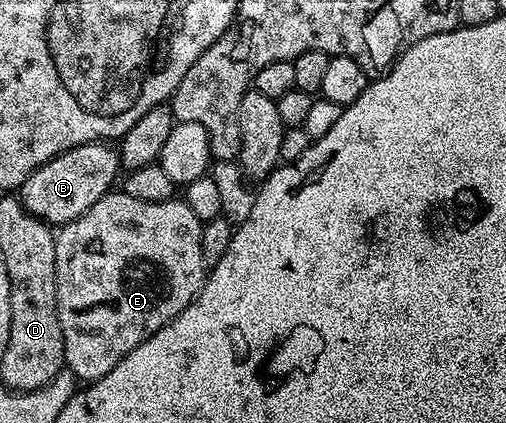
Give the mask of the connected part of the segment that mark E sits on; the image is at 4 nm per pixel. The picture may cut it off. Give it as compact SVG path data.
M124 192L104 194L83 216L60 227L55 234L57 315L63 332L65 366L82 383L98 382L123 356L179 316L203 288L207 267L201 247L203 223L177 196L166 202L135 200Z

